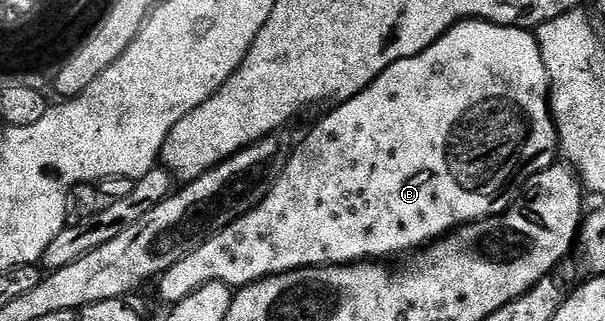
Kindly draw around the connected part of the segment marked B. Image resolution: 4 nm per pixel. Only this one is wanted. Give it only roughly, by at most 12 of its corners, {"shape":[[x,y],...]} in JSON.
{"shape":[[536,36],[340,102],[161,297],[412,254],[558,160]]}

